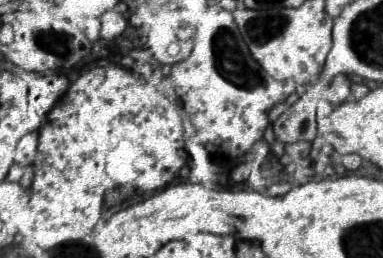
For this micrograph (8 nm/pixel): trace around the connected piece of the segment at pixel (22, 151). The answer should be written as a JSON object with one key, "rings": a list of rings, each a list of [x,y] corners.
{"rings":[[[30,133],[26,137],[20,139],[18,147],[16,147],[16,165],[20,167],[28,167],[34,163],[34,157],[36,157],[36,145],[38,145],[38,135],[36,133]]]}

